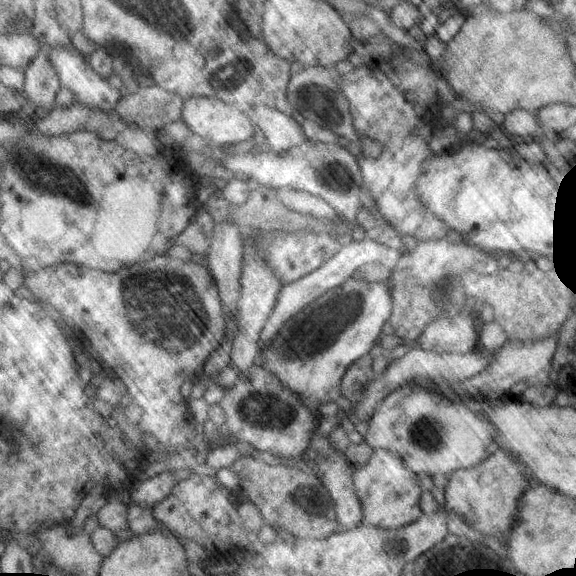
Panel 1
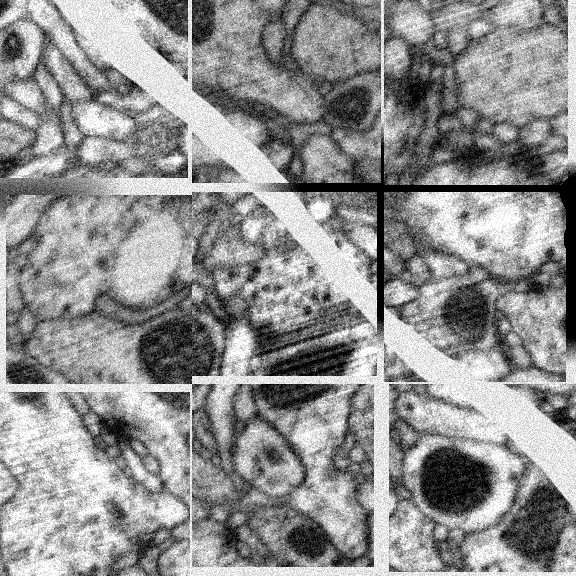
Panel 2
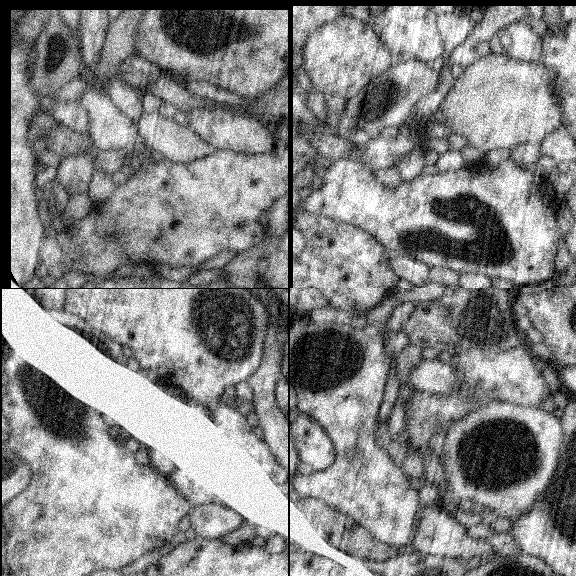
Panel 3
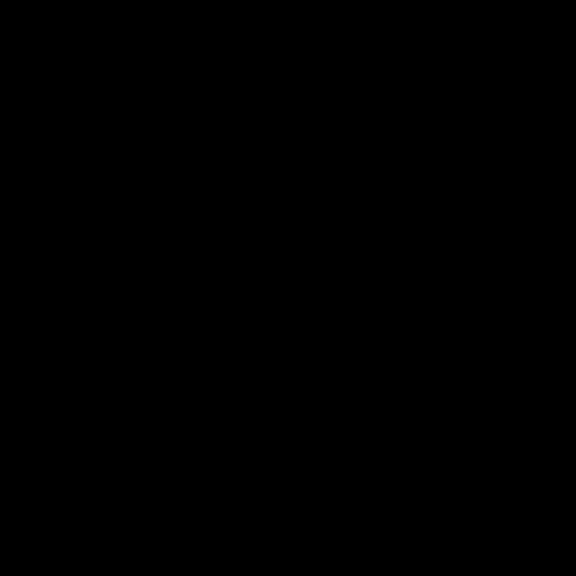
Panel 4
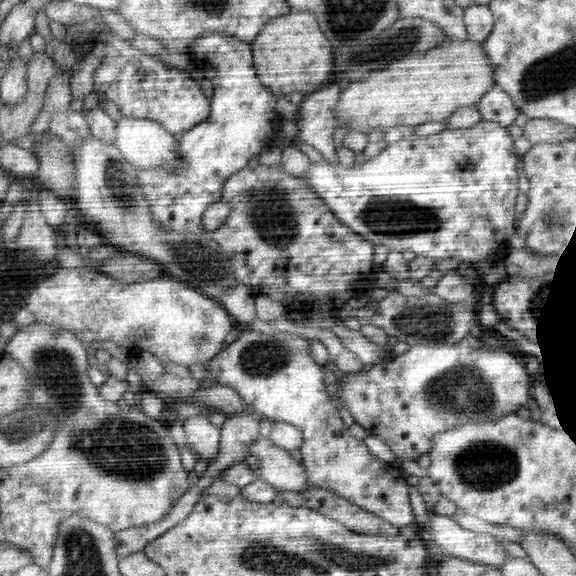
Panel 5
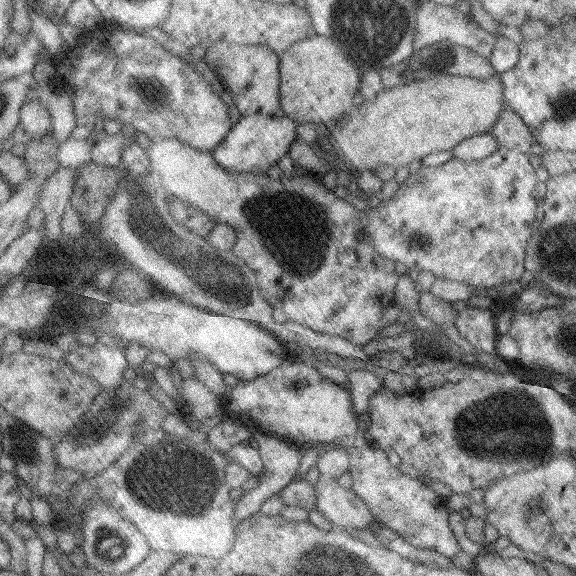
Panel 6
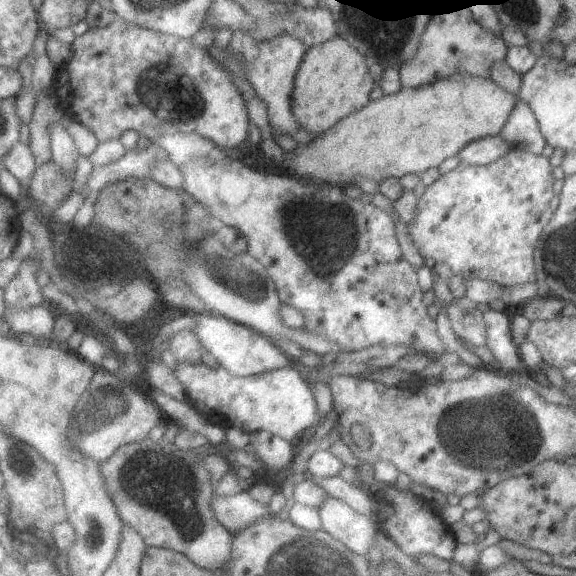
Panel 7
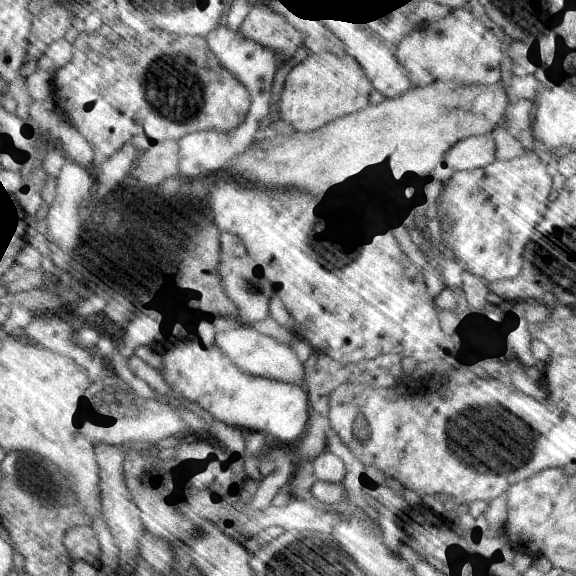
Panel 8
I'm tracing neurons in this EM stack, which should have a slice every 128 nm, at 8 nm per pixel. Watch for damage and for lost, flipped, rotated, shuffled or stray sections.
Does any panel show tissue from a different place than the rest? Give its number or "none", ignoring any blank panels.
none

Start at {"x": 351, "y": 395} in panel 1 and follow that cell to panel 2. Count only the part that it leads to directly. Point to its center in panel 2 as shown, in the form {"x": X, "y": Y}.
{"x": 365, "y": 411}

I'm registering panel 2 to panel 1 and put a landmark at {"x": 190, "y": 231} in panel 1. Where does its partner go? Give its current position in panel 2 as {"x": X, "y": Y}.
{"x": 192, "y": 270}

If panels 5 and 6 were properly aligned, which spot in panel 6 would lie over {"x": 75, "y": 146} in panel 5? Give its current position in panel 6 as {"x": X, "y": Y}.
{"x": 94, "y": 161}

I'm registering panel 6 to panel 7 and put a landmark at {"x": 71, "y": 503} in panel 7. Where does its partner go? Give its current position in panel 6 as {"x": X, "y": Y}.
{"x": 87, "y": 505}

